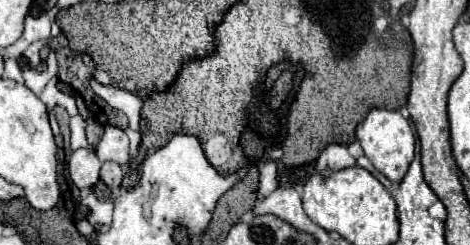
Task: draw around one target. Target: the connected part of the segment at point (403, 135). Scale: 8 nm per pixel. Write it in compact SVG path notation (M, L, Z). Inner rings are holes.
M407 107L399 110L385 110L385 108L373 108L363 124L357 126L357 140L365 150L365 156L371 160L375 170L379 170L383 176L387 176L391 182L401 182L403 174L407 172L413 156L415 156L415 136L411 130L411 124L407 122L410 115ZM401 110L407 110L405 114ZM399 111L399 112L397 112ZM407 119L407 120L405 120Z

